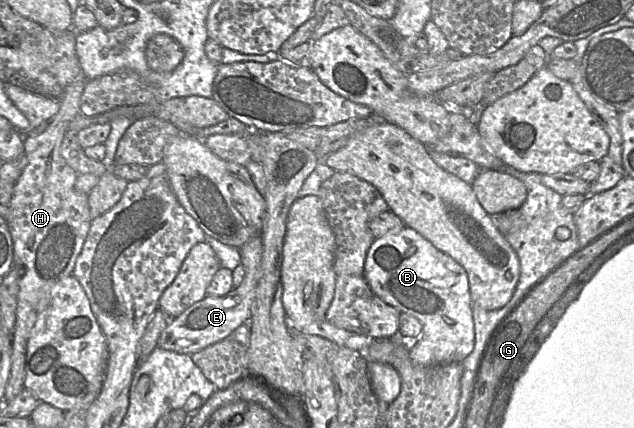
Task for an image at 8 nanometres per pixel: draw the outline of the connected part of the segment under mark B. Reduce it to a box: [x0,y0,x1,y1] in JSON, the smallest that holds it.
[363,226,474,367]

